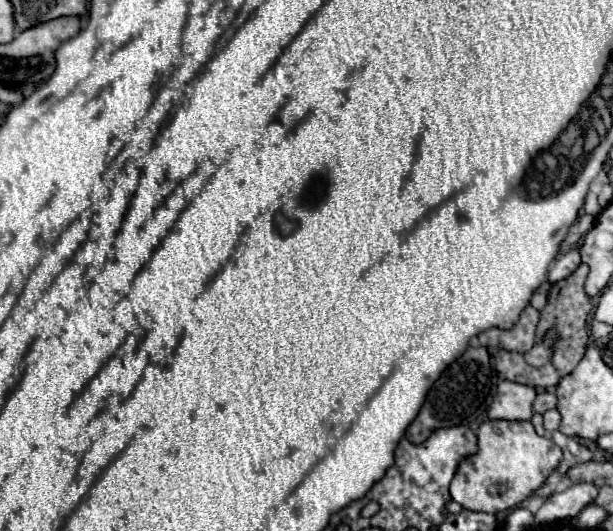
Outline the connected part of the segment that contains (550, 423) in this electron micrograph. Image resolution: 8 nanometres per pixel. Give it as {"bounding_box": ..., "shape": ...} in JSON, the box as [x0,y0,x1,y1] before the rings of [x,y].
{"bounding_box":[544,409,560,431],"shape":[[[550,409],[544,413],[544,427],[546,431],[556,431],[560,425],[560,413],[556,409]]]}

